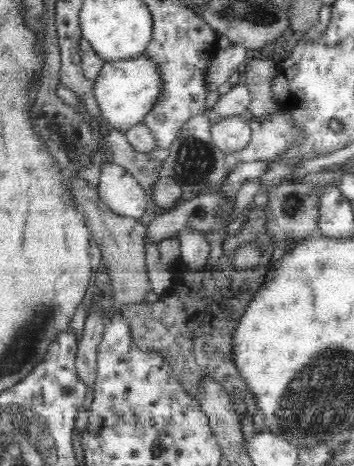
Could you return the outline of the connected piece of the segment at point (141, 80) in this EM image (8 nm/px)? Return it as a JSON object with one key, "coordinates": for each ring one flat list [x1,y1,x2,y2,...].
{"coordinates":[[145,52,138,57,106,62,98,78,95,78,93,95,111,128,131,128,141,123,143,117,146,117,151,108,158,105,159,98,162,98,163,80,159,65,147,57]]}

